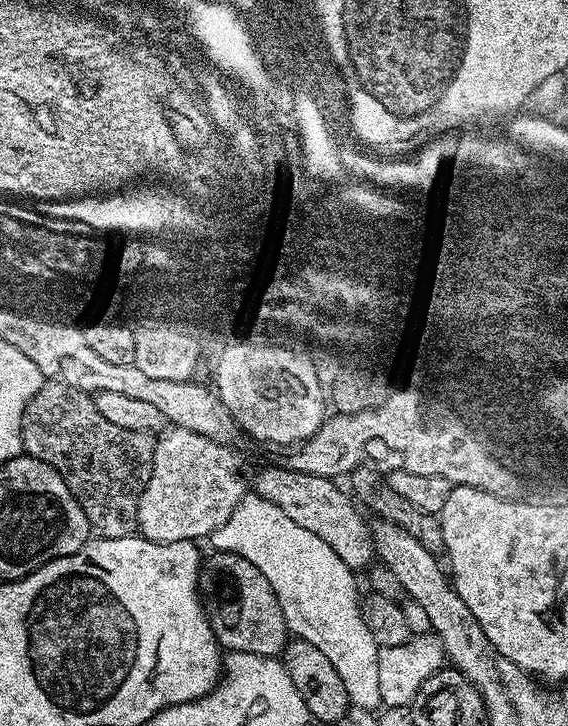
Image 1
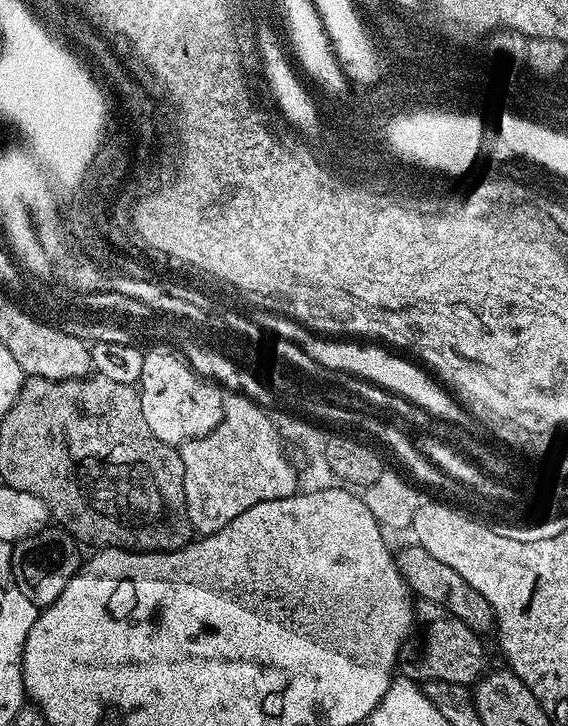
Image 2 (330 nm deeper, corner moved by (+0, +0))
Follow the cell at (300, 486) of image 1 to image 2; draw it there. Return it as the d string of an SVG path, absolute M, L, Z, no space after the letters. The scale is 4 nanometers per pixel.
M420 600L418 604L418 620L424 623L424 652L416 656L416 665L410 669L413 680L441 680L455 684L475 685L485 675L484 644L481 637L466 622L458 622L454 614L450 614L442 606L431 604L428 600Z

